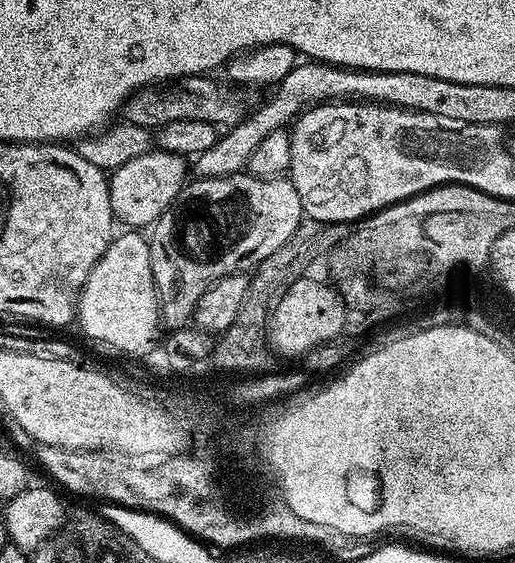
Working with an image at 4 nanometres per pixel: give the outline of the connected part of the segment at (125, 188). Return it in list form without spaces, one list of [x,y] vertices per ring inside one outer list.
[[[160,148],[135,156],[108,175],[109,199],[113,217],[125,228],[149,228],[166,208],[173,205],[179,192],[187,185],[187,162],[182,155],[172,154]]]

